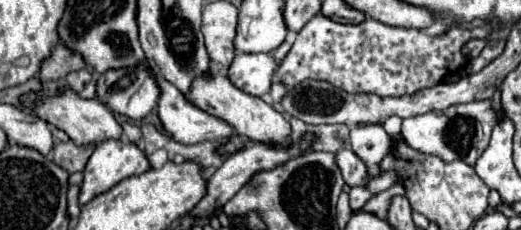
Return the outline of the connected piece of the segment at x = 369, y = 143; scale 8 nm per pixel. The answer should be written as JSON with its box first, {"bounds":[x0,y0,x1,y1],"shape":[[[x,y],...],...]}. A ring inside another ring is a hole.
{"bounds":[350,124,392,176],"shape":[[[370,124],[364,128],[352,128],[350,144],[352,144],[354,154],[366,164],[368,172],[372,176],[378,176],[380,164],[390,154],[390,148],[392,148],[392,138],[386,134],[386,130],[378,124]]]}

